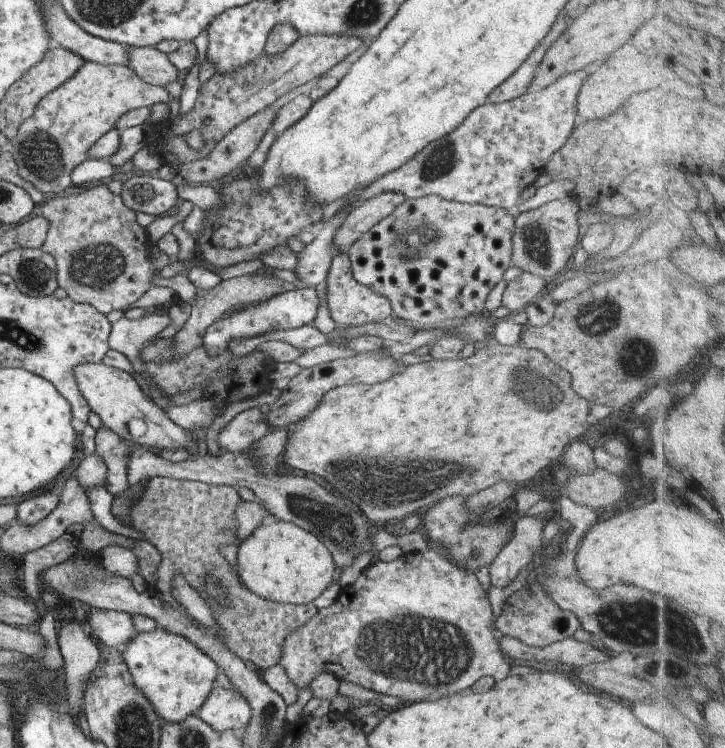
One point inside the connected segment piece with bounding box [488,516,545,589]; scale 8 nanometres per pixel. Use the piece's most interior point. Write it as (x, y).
(512, 557)

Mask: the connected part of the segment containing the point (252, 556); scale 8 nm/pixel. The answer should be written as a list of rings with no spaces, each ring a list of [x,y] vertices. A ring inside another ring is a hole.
[[[274,518],[261,523],[237,547],[237,574],[257,597],[297,606],[311,603],[337,577],[325,545],[299,526]]]

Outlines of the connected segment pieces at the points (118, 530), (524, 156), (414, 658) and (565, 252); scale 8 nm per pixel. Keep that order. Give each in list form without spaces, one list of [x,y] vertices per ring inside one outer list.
[[[95,486],[95,488],[87,488],[85,498],[87,498],[87,502],[89,502],[89,508],[91,508],[93,520],[95,520],[100,527],[110,533],[122,535],[125,538],[130,538],[136,541],[147,541],[132,526],[123,527],[116,522],[110,512],[113,496],[110,493],[107,493],[103,487]]]
[[[594,66],[584,67],[579,72],[567,74],[559,78],[553,84],[547,84],[543,88],[525,91],[520,96],[501,103],[484,103],[469,112],[461,124],[449,135],[441,136],[441,139],[433,140],[423,150],[411,156],[400,168],[387,172],[377,178],[367,187],[353,191],[351,204],[356,206],[383,192],[399,192],[403,199],[436,195],[446,200],[455,200],[461,203],[481,204],[497,209],[514,208],[519,203],[519,194],[529,187],[547,166],[549,160],[560,150],[571,136],[574,126],[577,124],[577,90],[581,82],[589,76]]]
[[[434,547],[418,548],[411,553],[399,556],[393,562],[383,563],[378,561],[377,564],[371,564],[366,567],[355,578],[353,584],[340,588],[337,597],[330,606],[321,608],[317,611],[317,614],[309,618],[309,622],[305,622],[303,626],[295,628],[295,632],[285,636],[285,642],[283,642],[283,648],[281,648],[283,652],[277,664],[285,670],[287,678],[293,682],[297,690],[301,690],[301,686],[310,684],[312,678],[317,673],[326,672],[339,680],[344,679],[367,690],[380,693],[382,698],[384,696],[397,697],[402,702],[401,704],[406,701],[407,704],[411,704],[413,702],[427,701],[430,694],[433,698],[455,694],[459,690],[463,690],[463,688],[469,688],[473,682],[477,681],[479,676],[489,676],[495,681],[508,677],[507,672],[509,672],[510,666],[506,661],[507,656],[501,654],[501,650],[499,650],[501,646],[499,646],[497,640],[499,640],[500,636],[494,628],[495,620],[491,606],[489,600],[485,598],[484,588],[481,587],[481,583],[475,578],[473,571],[465,570],[455,560],[452,560]]]
[[[573,197],[553,200],[539,207],[519,212],[513,218],[510,264],[550,284],[565,269],[565,263],[572,255],[573,246],[581,231],[577,222],[578,202]]]

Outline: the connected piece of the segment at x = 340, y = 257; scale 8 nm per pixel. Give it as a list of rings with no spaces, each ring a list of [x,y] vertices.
[[[343,252],[333,256],[325,282],[327,283],[325,300],[327,300],[329,316],[336,326],[343,325],[351,328],[366,323],[375,326],[379,324],[379,321],[387,318],[391,312],[387,296],[381,296],[381,294],[373,292],[371,288],[359,285],[357,280],[353,280],[349,260]]]

